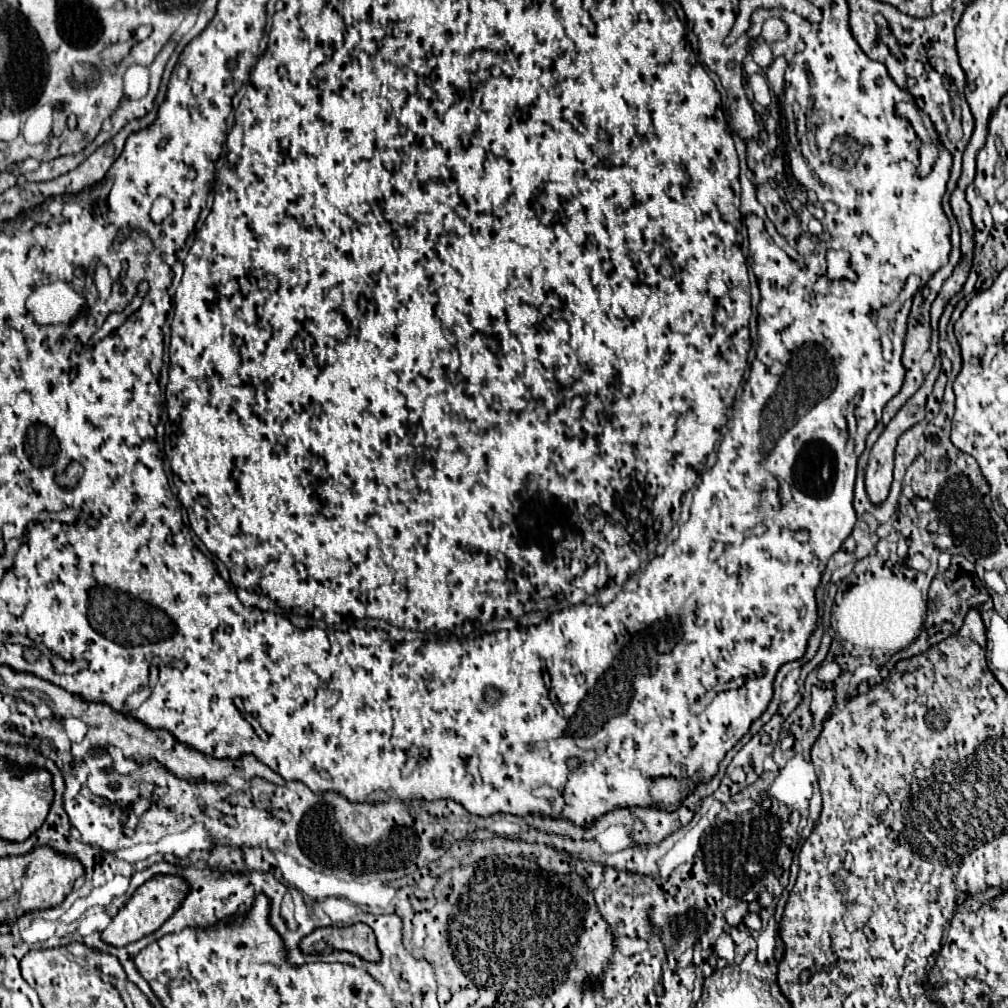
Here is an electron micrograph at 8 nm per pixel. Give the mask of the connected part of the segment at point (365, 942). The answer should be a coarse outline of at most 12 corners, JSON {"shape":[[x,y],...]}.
{"shape":[[366,924],[318,928],[300,942],[304,954],[346,950],[362,960],[380,958]]}

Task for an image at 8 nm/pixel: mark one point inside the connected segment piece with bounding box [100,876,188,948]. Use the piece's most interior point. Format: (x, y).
(152, 904)

